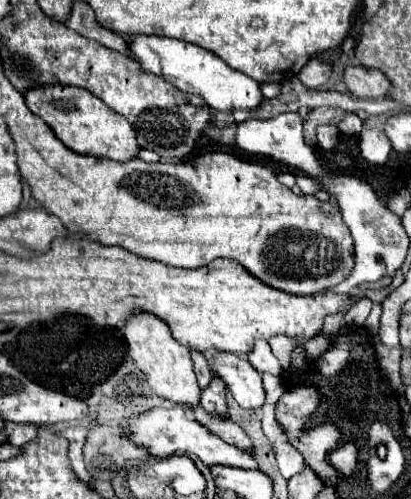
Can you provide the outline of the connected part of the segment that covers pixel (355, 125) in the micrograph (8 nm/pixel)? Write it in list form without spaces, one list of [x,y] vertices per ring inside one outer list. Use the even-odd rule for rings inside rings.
[[[349,113],[349,115],[339,123],[339,129],[341,129],[341,133],[345,133],[345,135],[357,135],[357,133],[361,133],[361,119],[359,119],[355,113]]]

